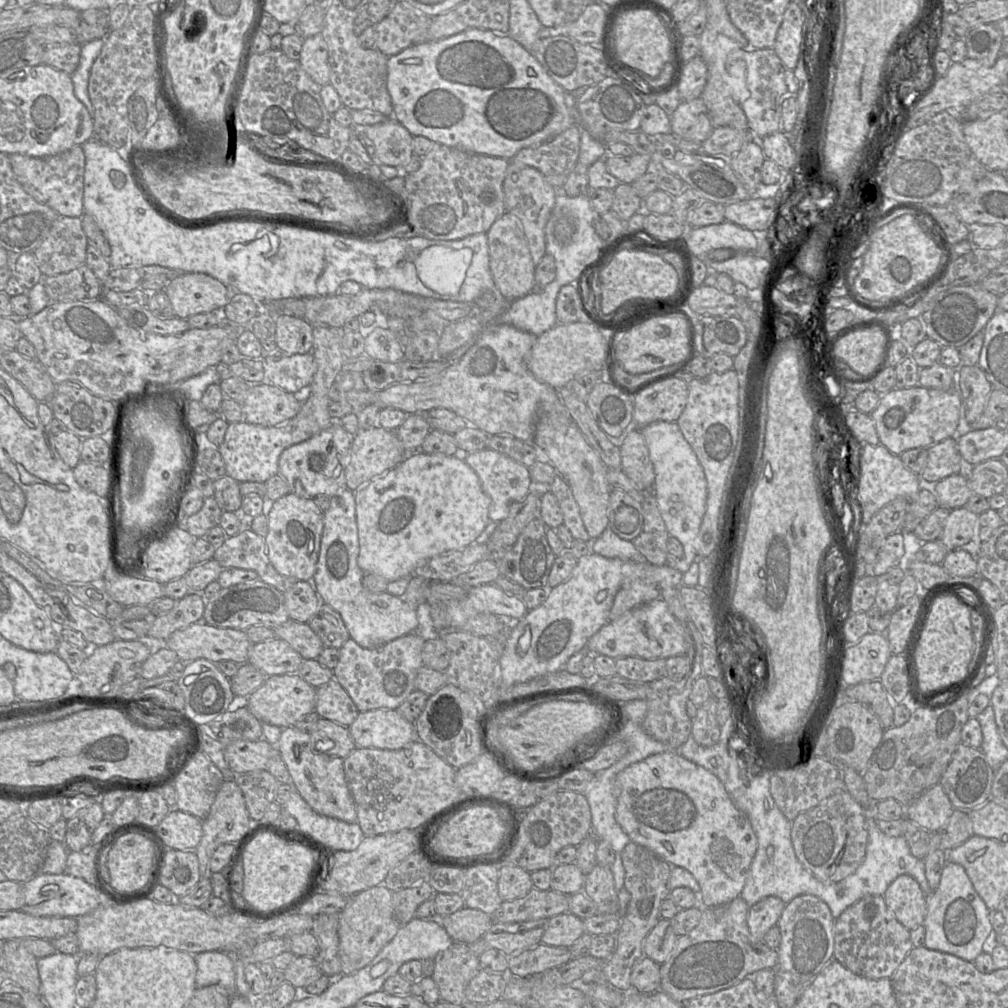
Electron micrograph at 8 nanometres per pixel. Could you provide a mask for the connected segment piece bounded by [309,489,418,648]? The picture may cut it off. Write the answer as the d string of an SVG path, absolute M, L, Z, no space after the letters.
M349 489L338 491L331 497L328 510L324 512L324 526L321 536L320 551L317 561L317 568L312 582L323 603L335 609L342 617L350 638L363 648L376 648L392 640L412 633L418 627L416 609L412 608L400 597L388 592L373 593L364 588L363 578L365 573L358 565L359 538L356 523L355 494Z

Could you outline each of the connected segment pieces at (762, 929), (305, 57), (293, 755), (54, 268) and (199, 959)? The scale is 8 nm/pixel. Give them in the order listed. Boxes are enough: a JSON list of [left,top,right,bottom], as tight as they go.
[[747,896,785,942],[299,33,330,86],[274,726,357,823],[32,216,89,278],[193,951,237,999]]

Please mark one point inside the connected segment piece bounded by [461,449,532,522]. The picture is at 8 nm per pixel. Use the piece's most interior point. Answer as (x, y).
(505, 481)

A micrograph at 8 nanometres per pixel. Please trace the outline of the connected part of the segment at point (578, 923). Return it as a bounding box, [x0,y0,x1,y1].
[541,913,584,948]

